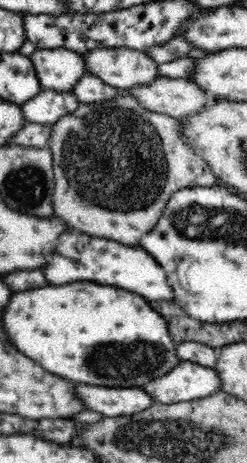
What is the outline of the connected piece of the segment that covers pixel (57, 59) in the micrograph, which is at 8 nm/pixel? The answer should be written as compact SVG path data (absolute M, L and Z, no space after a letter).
M68 48L38 50L30 56L40 86L54 92L74 92L82 76L90 76L84 54L78 54Z

